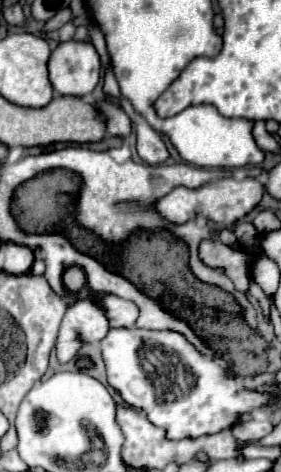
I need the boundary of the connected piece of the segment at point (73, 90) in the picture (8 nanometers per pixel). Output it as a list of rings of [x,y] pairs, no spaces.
[[[60,43],[50,57],[50,83],[60,95],[86,97],[100,81],[100,57],[92,43]]]

